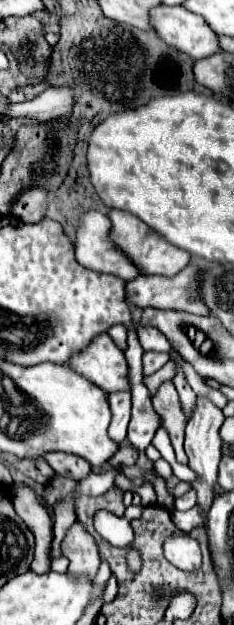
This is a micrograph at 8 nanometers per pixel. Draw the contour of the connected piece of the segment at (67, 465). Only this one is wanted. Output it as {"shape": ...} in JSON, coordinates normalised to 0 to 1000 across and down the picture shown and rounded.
{"shape":[[[201,723],[192,736],[209,739],[209,746],[278,765],[303,768],[346,768],[355,762],[372,762],[389,755],[389,742],[372,736],[355,736],[346,730],[321,726],[286,726],[286,723]]]}

